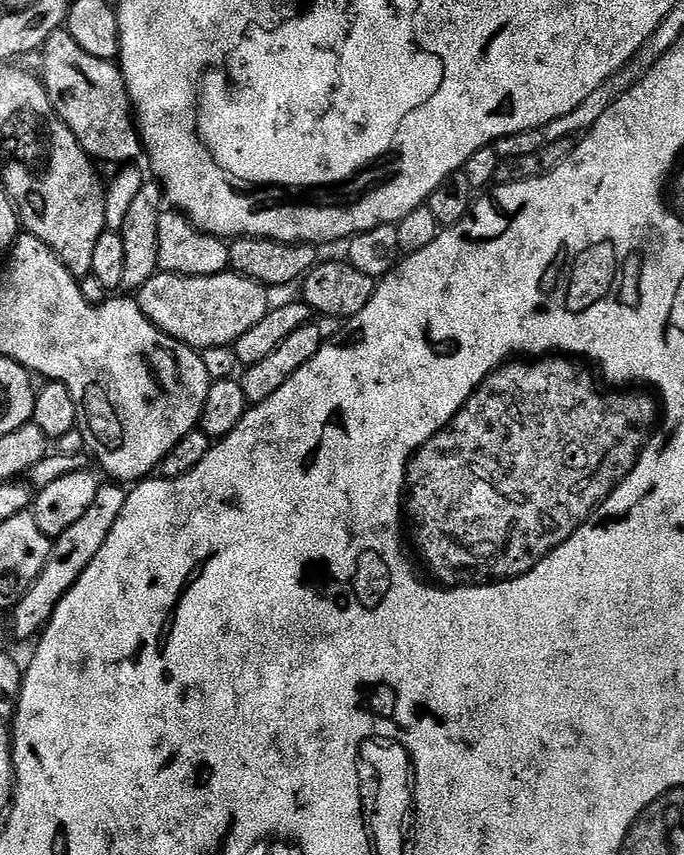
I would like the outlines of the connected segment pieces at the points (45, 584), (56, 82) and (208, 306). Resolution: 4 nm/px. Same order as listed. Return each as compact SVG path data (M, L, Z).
M101 483L98 494L94 494L94 503L87 508L86 514L82 514L82 518L78 518L74 526L70 526L61 536L52 540L50 558L42 574L38 574L38 578L28 587L26 594L21 596L16 607L11 609L12 632L18 639L31 641L48 623L58 602L78 582L86 566L94 562L106 538L110 538L110 530L114 530L114 522L118 522L118 514L122 514L122 506L126 506L128 494L129 489L123 483Z
M67 30L50 34L44 43L42 55L44 57L40 64L44 67L44 88L48 91L58 118L66 122L70 134L74 134L84 153L92 157L93 161L105 160L115 166L139 161L142 141L119 63L86 54L86 50L82 50L82 46L70 38Z
M231 270L213 276L179 276L173 272L159 271L154 278L150 278L150 282L146 282L146 286L139 288L138 303L142 314L146 314L146 318L150 318L154 326L158 326L158 330L191 348L203 350L214 346L235 345L236 340L242 338L246 330L250 330L250 326L262 322L270 307L268 296L269 289L257 280L237 276Z

